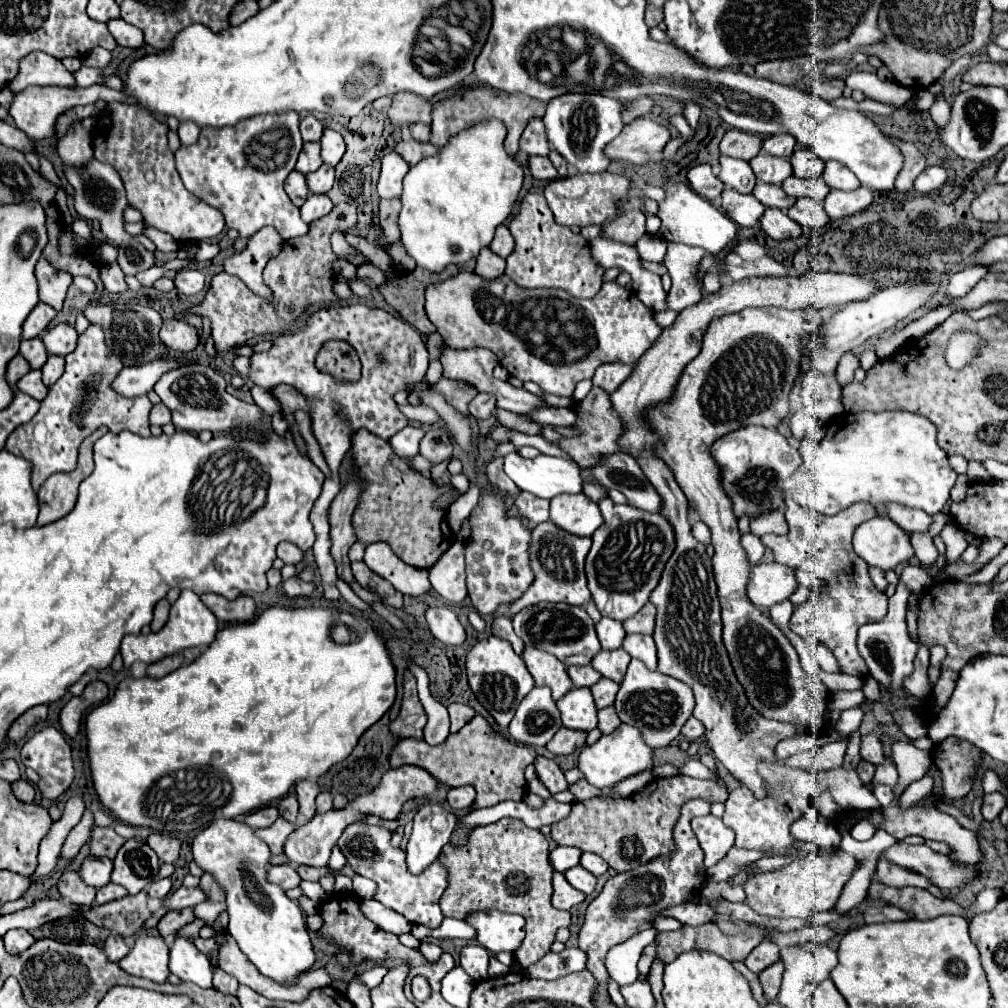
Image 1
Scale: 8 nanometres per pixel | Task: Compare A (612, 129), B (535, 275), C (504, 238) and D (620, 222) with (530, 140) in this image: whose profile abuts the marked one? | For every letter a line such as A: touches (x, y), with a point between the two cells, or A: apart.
A: touches (546, 133)
B: apart
C: apart
D: apart

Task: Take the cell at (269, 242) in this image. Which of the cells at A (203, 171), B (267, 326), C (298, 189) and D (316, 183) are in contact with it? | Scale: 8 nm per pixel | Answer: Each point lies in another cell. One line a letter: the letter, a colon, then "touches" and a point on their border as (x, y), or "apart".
A: touches (272, 227)
B: touches (261, 276)
C: apart
D: apart

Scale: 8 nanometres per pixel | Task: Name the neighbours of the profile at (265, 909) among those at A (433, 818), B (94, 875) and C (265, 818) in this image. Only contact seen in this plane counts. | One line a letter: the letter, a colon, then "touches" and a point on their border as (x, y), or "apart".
A: apart
B: apart
C: touches (246, 824)

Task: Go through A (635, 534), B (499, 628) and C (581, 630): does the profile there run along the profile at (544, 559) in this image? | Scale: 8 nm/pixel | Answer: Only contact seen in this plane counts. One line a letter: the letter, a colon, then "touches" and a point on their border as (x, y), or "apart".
A: touches (585, 571)
B: touches (504, 615)
C: touches (551, 602)

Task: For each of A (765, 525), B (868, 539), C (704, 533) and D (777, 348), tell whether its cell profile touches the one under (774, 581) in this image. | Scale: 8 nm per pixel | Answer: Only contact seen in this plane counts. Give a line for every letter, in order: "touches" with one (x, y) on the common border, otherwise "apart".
A: apart
B: apart
C: apart
D: touches (746, 590)

